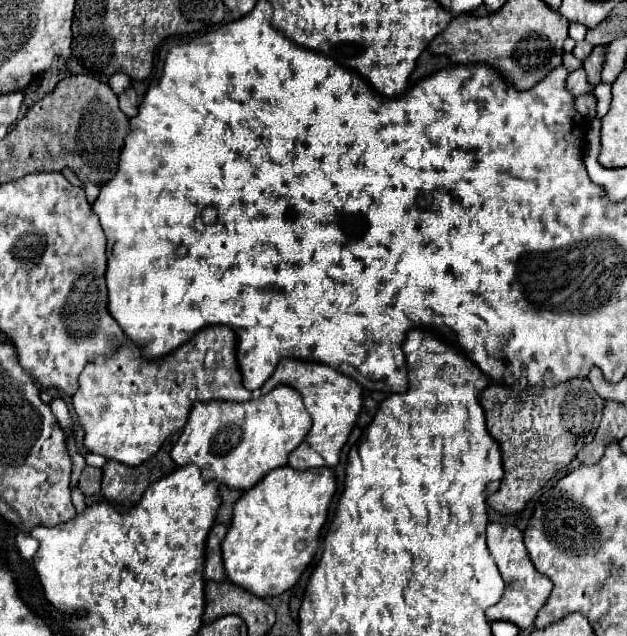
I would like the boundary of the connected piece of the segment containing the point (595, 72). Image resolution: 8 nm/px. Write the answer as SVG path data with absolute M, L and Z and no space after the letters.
M595 46L591 56L583 62L583 68L589 76L589 86L591 90L595 90L601 83L601 64L603 64L603 52L605 52L605 46Z

